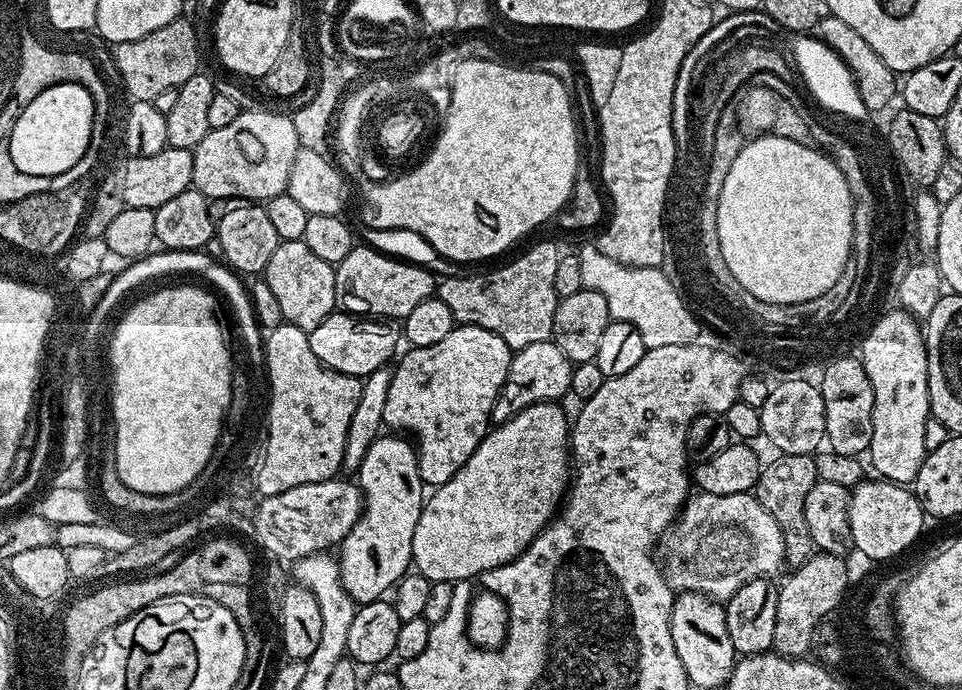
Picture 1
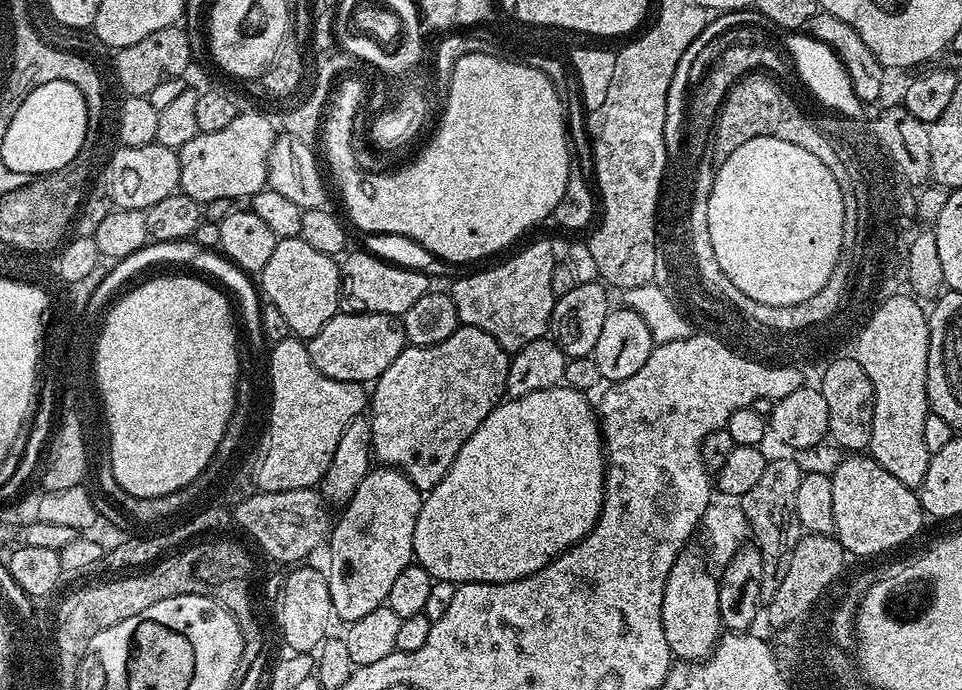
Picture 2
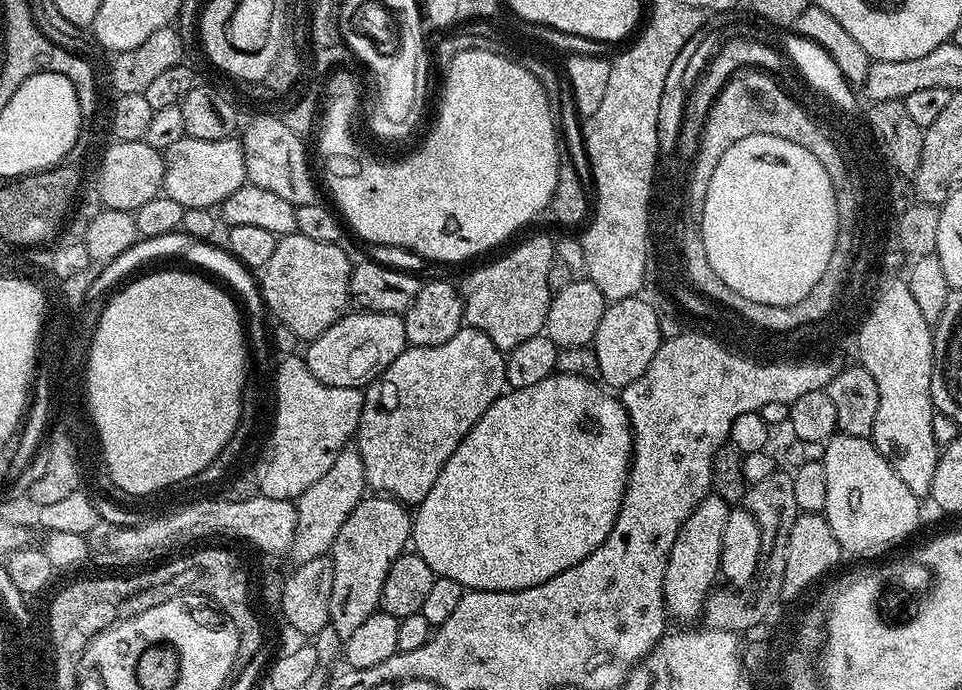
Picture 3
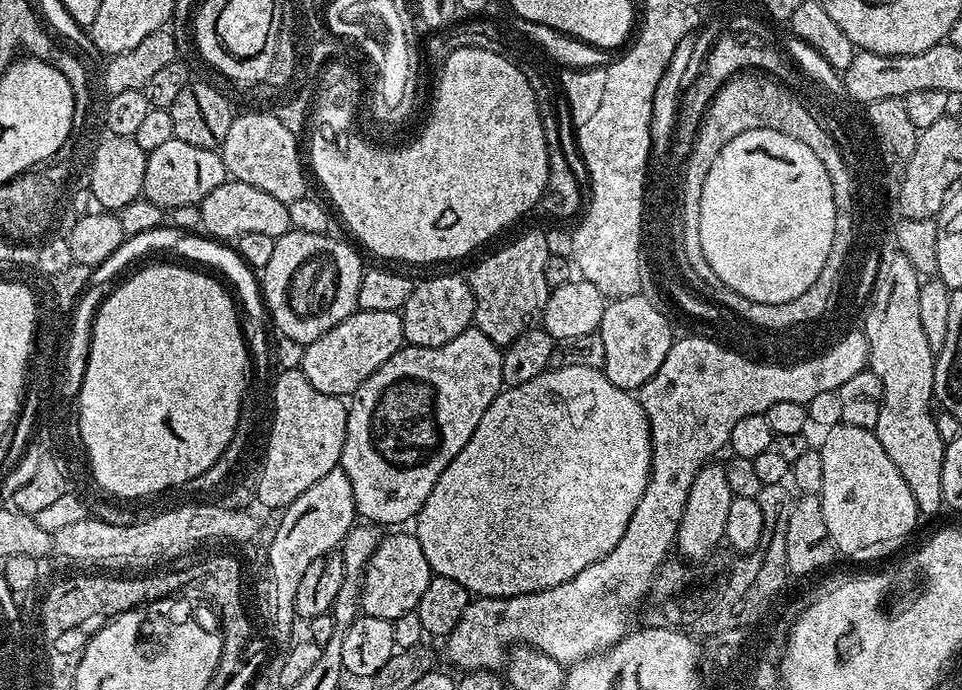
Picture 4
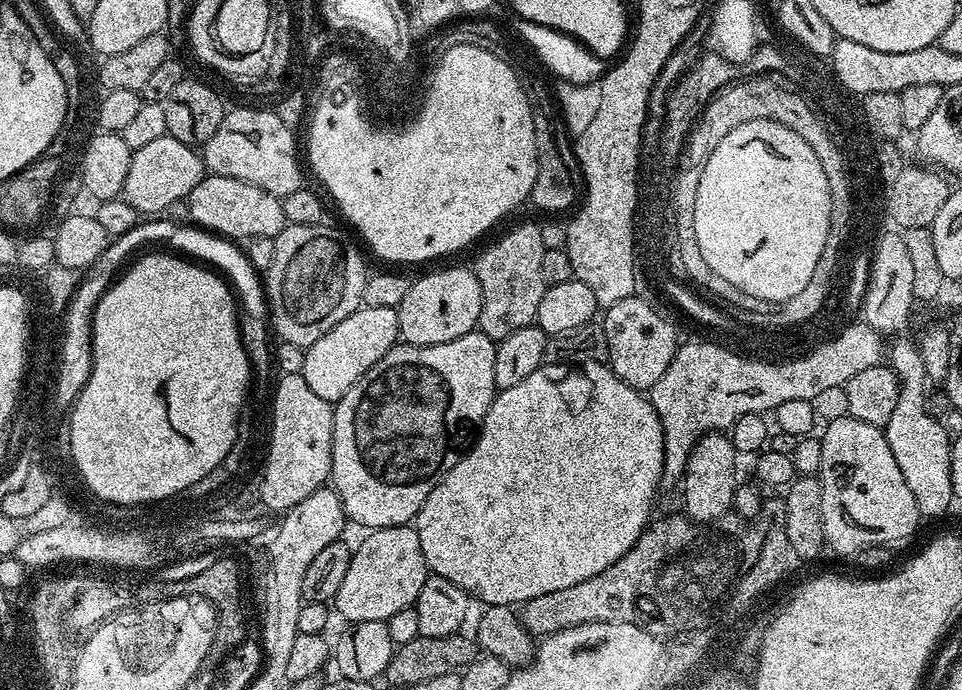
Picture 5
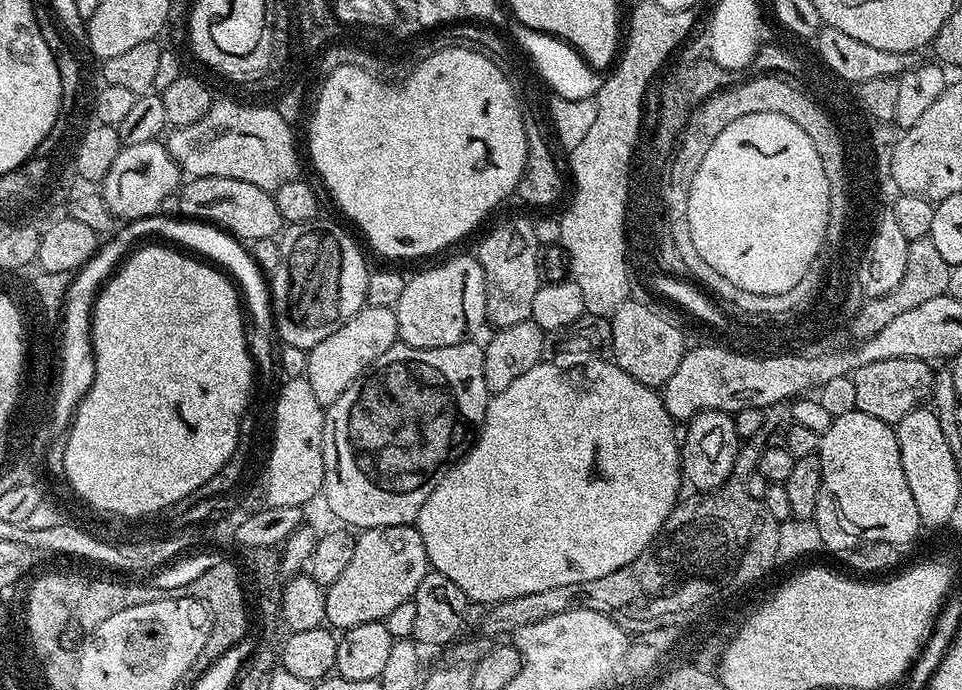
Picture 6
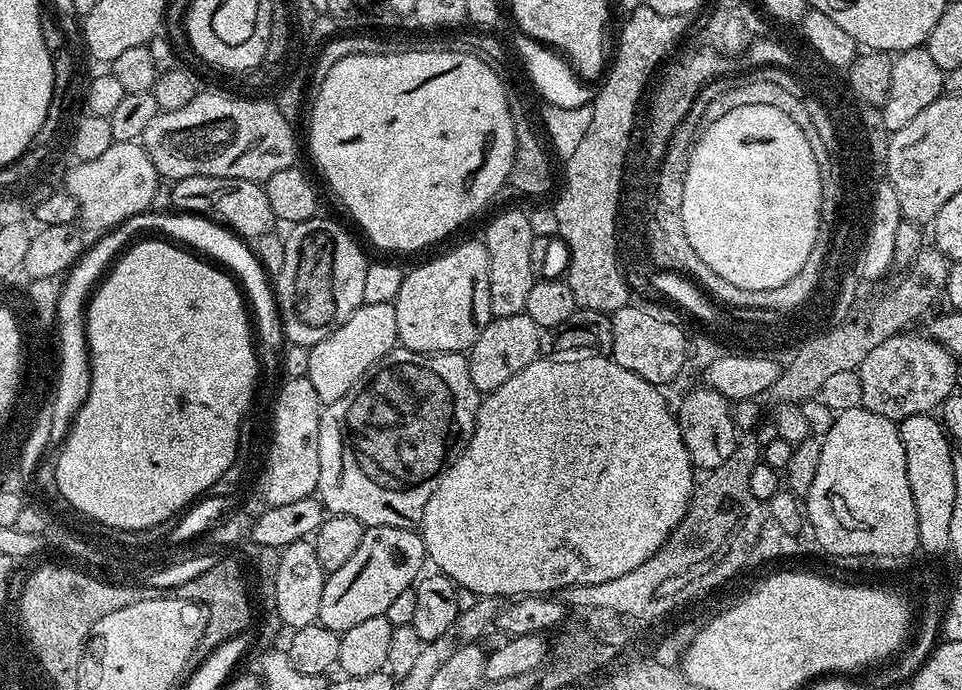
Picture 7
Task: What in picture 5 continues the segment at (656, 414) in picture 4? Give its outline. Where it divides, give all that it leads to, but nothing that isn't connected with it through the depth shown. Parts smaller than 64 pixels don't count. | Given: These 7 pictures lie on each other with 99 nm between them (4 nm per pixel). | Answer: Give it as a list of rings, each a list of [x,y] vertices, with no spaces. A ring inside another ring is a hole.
[[[863,322],[852,324],[849,328],[842,329],[840,333],[837,331],[827,343],[827,348],[819,349],[816,355],[797,355],[794,360],[788,360],[785,364],[745,363],[744,360],[736,359],[736,355],[730,356],[729,347],[725,352],[721,352],[721,346],[722,344],[718,342],[712,348],[704,347],[702,342],[681,343],[670,366],[666,366],[666,374],[662,374],[662,378],[658,378],[658,382],[654,382],[650,390],[650,399],[660,419],[664,435],[665,481],[683,481],[688,455],[692,453],[693,446],[704,437],[704,433],[731,429],[733,422],[742,418],[742,414],[751,412],[768,414],[778,406],[782,406],[782,402],[791,402],[793,398],[812,401],[815,396],[822,394],[822,390],[830,390],[830,386],[843,388],[846,381],[854,378],[854,374],[859,374],[870,366],[878,366],[886,356],[885,337]]]

